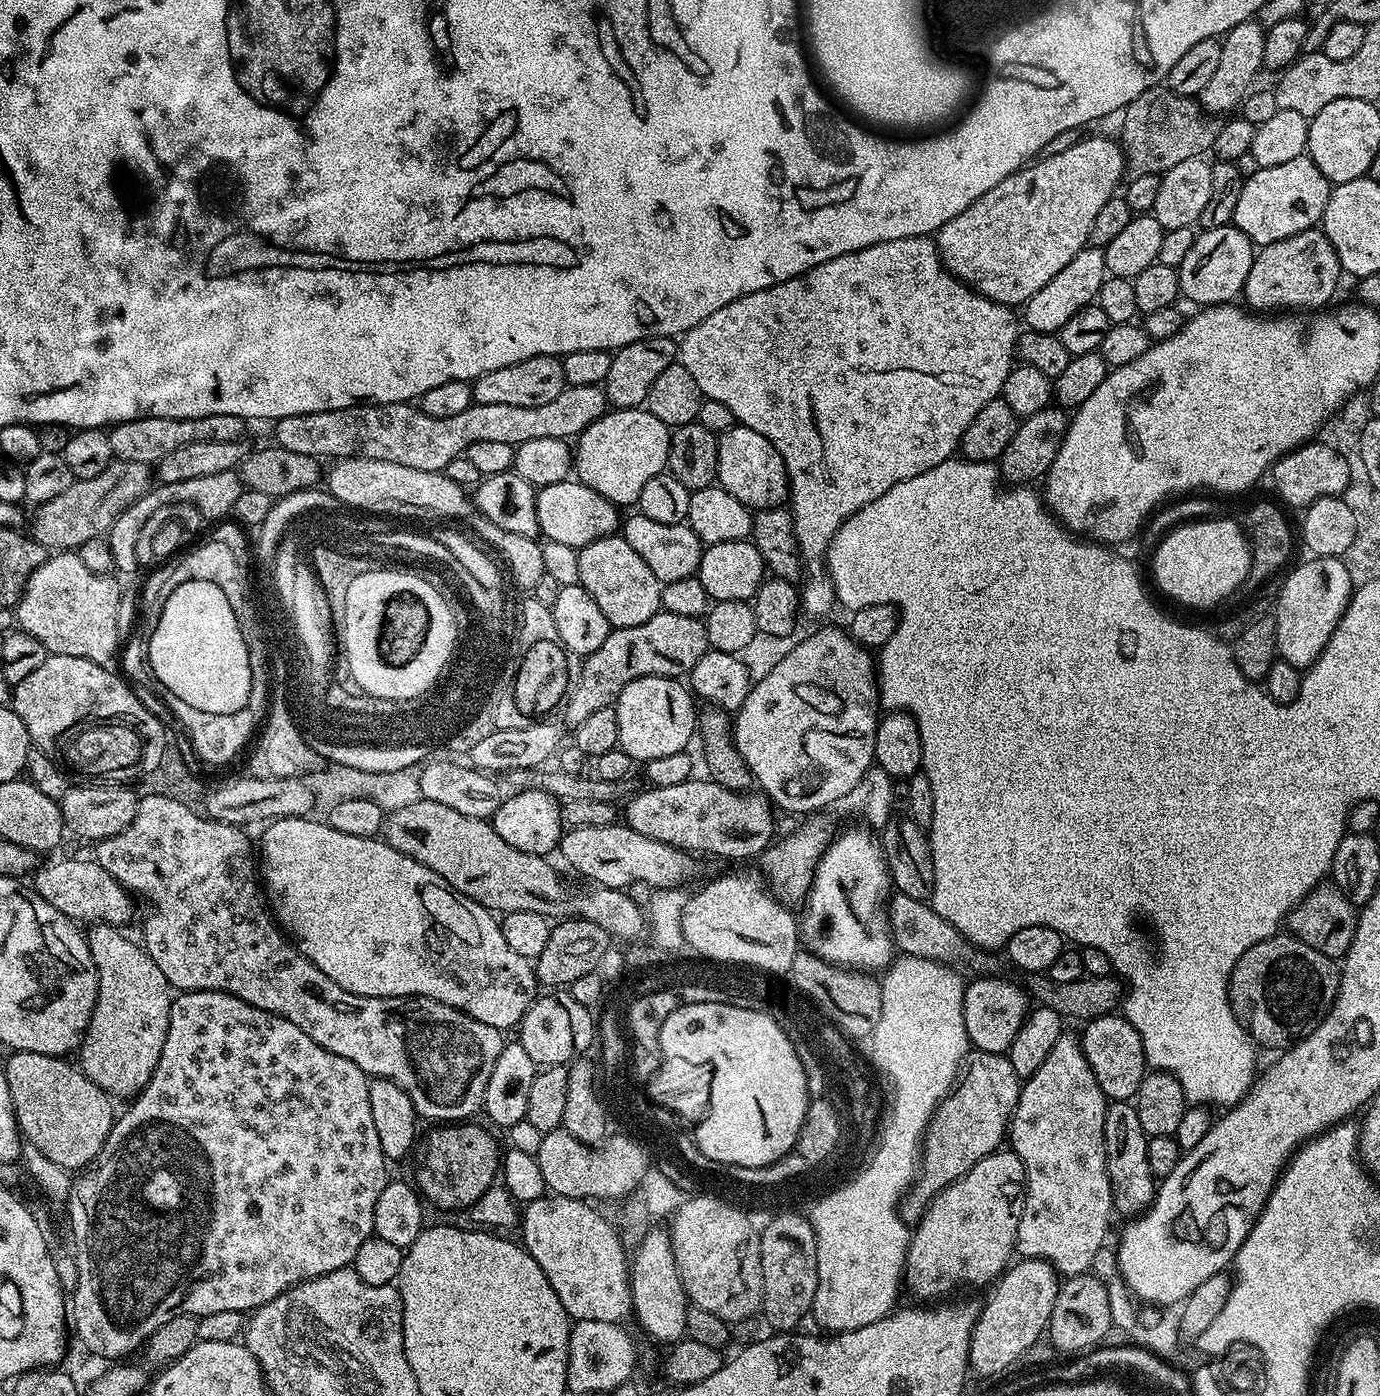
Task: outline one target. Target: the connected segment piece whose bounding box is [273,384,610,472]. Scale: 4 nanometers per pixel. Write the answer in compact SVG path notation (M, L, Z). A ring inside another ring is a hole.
M568 384L562 390L562 394L558 394L558 398L545 402L543 406L486 406L473 402L466 410L462 410L462 414L454 414L454 418L430 418L430 414L420 411L419 407L408 402L403 404L369 404L365 402L353 404L351 408L326 410L314 414L288 415L286 418L275 421L273 428L277 447L294 450L299 454L308 454L317 458L365 456L366 458L378 458L382 462L398 462L398 466L410 466L413 470L443 472L447 464L454 462L454 458L465 455L469 446L474 442L506 442L515 446L522 442L530 442L530 438L568 440L579 436L586 430L586 426L590 426L595 420L602 418L609 408L608 396L601 385L574 386Z

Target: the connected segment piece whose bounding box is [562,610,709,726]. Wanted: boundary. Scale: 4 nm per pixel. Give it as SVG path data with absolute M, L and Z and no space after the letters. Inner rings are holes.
M663 610L654 618L642 622L642 626L612 628L606 642L590 655L583 657L580 673L575 673L574 683L566 696L562 713L572 726L580 724L582 718L615 705L617 696L630 682L647 676L670 676L680 678L691 673L698 658L709 651L704 621L701 617L686 618L683 614L670 614Z

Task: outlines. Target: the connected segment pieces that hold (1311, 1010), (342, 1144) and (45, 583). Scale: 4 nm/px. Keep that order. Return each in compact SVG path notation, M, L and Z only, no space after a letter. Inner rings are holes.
M1277 934L1242 954L1228 984L1232 1009L1257 1045L1284 1050L1304 1039L1324 1021L1340 989L1337 961L1306 946L1291 934Z
M180 992L173 999L172 1009L170 1010L170 1026L166 1034L166 1046L162 1046L162 1054L158 1058L158 1066L154 1070L150 1082L129 1103L133 1104L121 1116L119 1113L115 1117L102 1150L73 1179L72 1189L68 1194L66 1201L68 1224L72 1227L72 1240L76 1243L76 1297L73 1300L71 1297L70 1300L70 1320L71 1323L72 1320L76 1323L77 1338L84 1340L85 1346L94 1355L105 1356L108 1362L116 1362L121 1358L131 1357L128 1356L131 1352L138 1351L139 1353L145 1347L148 1337L155 1334L155 1331L162 1326L164 1316L168 1316L168 1312L172 1312L172 1308L176 1308L176 1304L180 1304L180 1292L184 1292L184 1288L188 1288L188 1284L184 1284L184 1268L188 1268L188 1264L212 1264L212 1284L220 1284L220 1288L212 1288L212 1318L220 1316L216 1308L222 1308L226 1314L233 1314L233 1312L251 1313L266 1302L278 1298L278 1294L282 1294L295 1284L300 1284L303 1280L313 1280L322 1274L330 1274L339 1268L349 1267L352 1259L358 1254L358 1246L362 1246L362 1242L366 1242L366 1238L374 1235L372 1231L374 1206L378 1202L378 1194L382 1194L382 1190L388 1185L390 1179L390 1173L388 1173L390 1164L382 1154L382 1146L378 1142L378 1130L374 1126L374 1117L370 1110L368 1081L369 1077L364 1075L361 1068L354 1066L354 1062L350 1062L350 1058L342 1058L330 1050L318 1046L318 1042L314 1042L314 1038L310 1038L310 1034L306 1034L306 1030L298 1030L298 1026L294 1026L294 1022L282 1018L276 1012L258 1010L258 1006L250 1006L246 1002L242 1002L242 998L232 996L228 992Z
M69 550L49 555L42 566L38 566L32 571L28 579L28 584L24 587L24 592L21 594L19 600L16 601L14 605L15 623L18 625L19 631L38 638L38 642L42 642L44 649L53 656L86 658L95 664L107 665L109 663L108 659L110 659L112 655L114 655L114 657L117 655L118 649L122 644L122 641L120 642L120 584L115 578L117 579L117 577L112 574L90 570L89 567L86 566L86 562L82 562L82 558L75 551Z

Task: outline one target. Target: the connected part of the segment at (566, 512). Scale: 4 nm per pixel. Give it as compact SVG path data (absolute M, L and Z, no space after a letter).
M569 478L539 489L536 494L536 514L540 536L544 540L563 542L566 546L577 550L585 548L603 536L613 535L621 527L621 509L611 504L602 494L590 490L590 486L581 484L575 478Z

